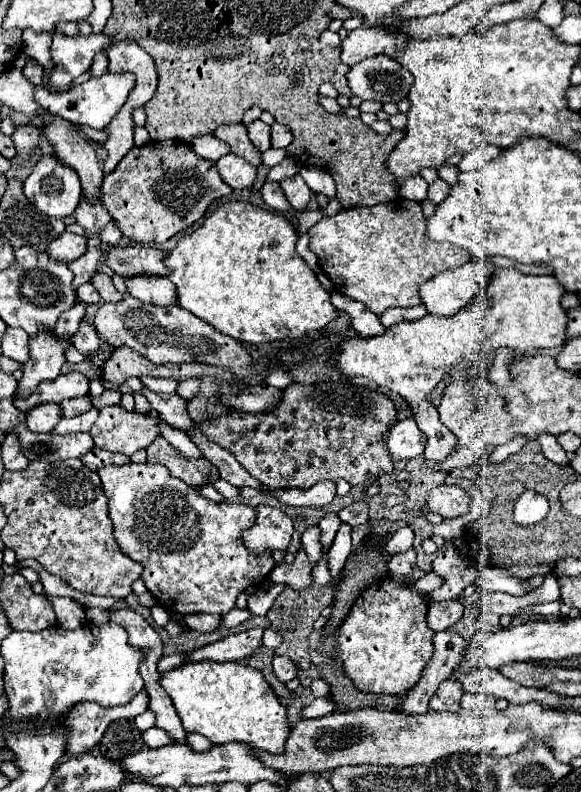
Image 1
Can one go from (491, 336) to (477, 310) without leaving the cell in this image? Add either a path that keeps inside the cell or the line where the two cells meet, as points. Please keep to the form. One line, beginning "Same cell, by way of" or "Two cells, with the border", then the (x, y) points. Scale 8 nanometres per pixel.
Same cell, by way of (488, 326), (478, 321)

